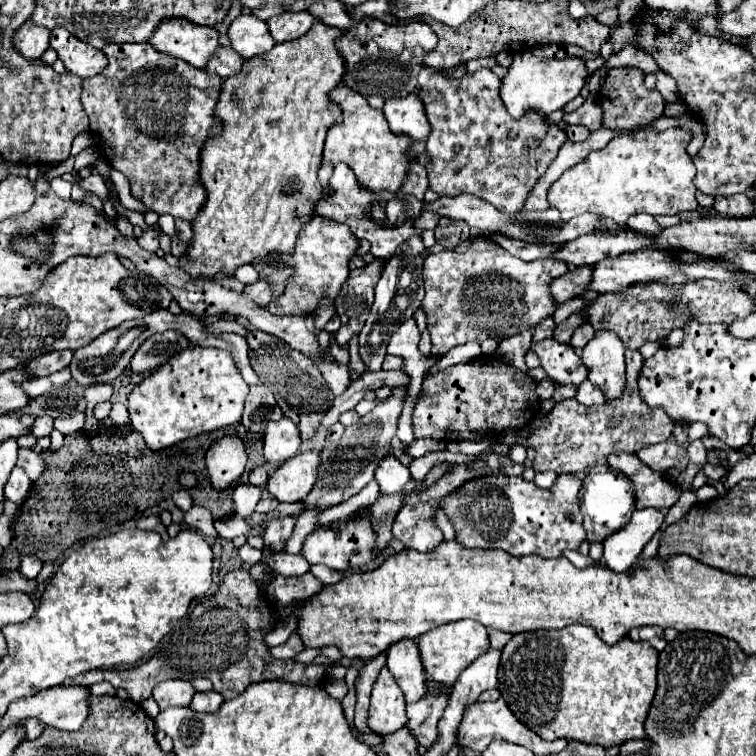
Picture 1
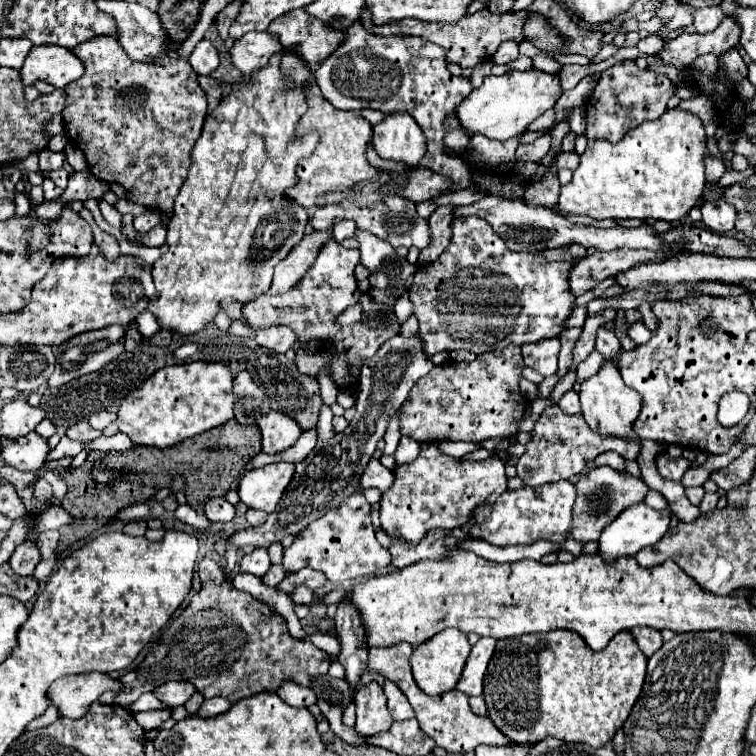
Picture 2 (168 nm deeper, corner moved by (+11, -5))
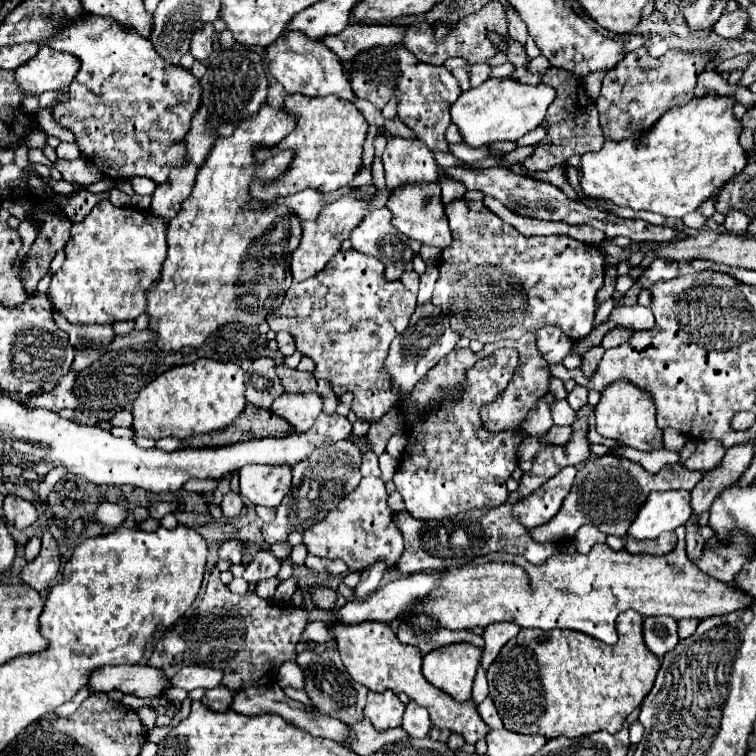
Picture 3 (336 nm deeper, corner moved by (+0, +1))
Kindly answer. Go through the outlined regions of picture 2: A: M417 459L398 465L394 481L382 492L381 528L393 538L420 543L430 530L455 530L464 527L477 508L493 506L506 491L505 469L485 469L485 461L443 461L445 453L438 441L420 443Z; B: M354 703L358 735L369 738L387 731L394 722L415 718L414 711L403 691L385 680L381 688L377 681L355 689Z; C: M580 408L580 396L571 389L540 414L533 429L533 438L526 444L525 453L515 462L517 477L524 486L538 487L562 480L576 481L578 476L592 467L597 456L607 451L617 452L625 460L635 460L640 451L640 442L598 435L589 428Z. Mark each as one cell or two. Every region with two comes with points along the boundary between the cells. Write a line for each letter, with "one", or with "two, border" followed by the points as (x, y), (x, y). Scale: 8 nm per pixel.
A: one
B: two, border (382, 688), (387, 700), (390, 717), (394, 721)
C: two, border (556, 403), (568, 414), (580, 412)

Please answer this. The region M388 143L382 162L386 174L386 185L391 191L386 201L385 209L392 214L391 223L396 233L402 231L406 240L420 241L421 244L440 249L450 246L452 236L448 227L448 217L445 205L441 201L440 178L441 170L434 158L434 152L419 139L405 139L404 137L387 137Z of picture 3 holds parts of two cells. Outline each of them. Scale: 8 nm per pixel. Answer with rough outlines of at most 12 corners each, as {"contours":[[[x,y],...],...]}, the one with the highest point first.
{"contours":[[[387,137],[388,189],[439,182],[434,152],[419,139]],[[440,182],[403,184],[385,209],[396,233],[450,246]]]}

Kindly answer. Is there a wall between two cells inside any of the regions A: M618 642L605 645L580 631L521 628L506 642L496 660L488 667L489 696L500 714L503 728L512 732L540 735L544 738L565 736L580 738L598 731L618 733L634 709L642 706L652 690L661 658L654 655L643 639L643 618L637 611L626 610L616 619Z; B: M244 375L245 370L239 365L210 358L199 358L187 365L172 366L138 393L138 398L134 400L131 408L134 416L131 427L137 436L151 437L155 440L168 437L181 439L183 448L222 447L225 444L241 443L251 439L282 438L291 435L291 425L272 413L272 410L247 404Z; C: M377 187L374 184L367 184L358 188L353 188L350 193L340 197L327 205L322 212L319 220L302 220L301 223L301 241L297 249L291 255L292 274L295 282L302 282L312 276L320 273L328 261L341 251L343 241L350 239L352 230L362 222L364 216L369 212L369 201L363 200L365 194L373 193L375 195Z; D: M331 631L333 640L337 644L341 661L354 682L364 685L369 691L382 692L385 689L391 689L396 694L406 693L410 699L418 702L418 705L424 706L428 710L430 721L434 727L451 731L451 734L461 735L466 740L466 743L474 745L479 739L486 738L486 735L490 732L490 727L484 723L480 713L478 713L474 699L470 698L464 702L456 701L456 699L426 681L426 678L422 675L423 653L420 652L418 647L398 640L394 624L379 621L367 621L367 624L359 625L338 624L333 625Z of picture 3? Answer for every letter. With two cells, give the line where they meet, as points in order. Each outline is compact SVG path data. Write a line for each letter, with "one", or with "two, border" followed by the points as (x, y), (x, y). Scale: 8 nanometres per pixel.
A: one
B: two, border (246, 403), (241, 413), (222, 428), (206, 433), (193, 434), (182, 440)
C: one
D: one

